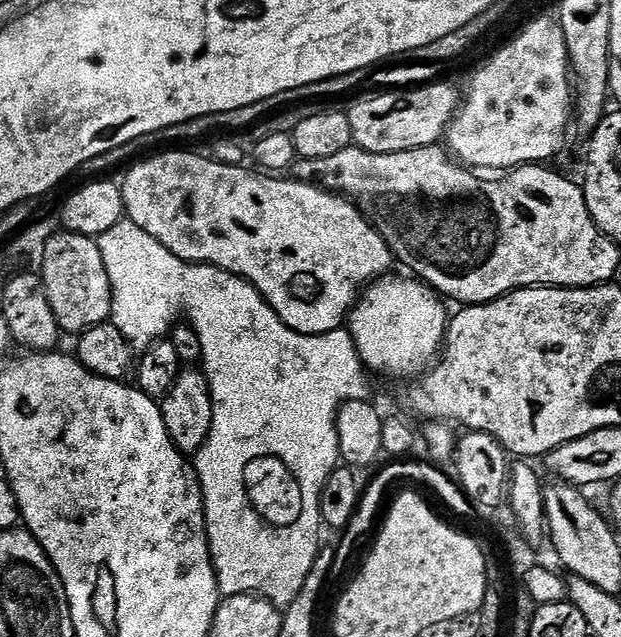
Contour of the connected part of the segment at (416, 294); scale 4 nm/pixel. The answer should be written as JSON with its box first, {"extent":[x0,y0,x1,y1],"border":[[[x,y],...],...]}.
{"extent":[347,275,447,379],"border":[[[385,275],[372,282],[349,310],[347,328],[366,370],[413,379],[426,372],[440,354],[447,312],[446,302],[434,290],[420,280],[405,277]]]}

